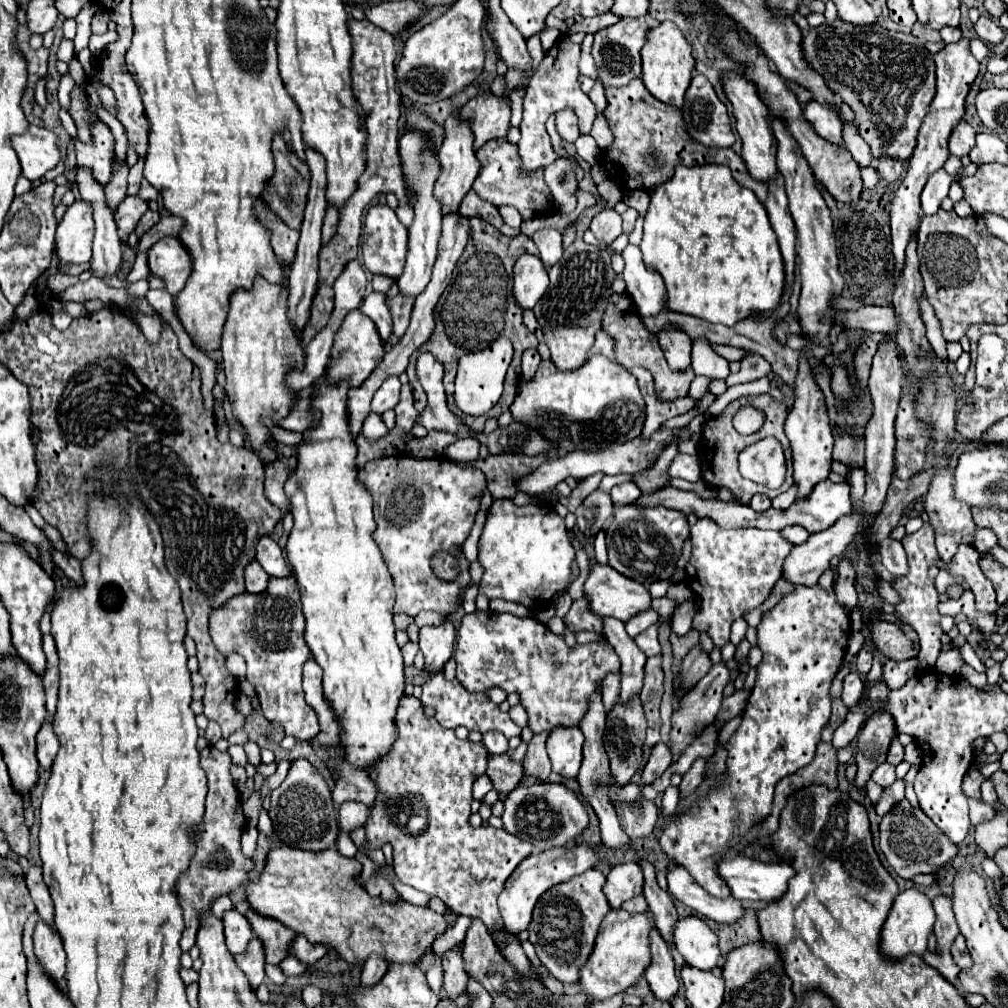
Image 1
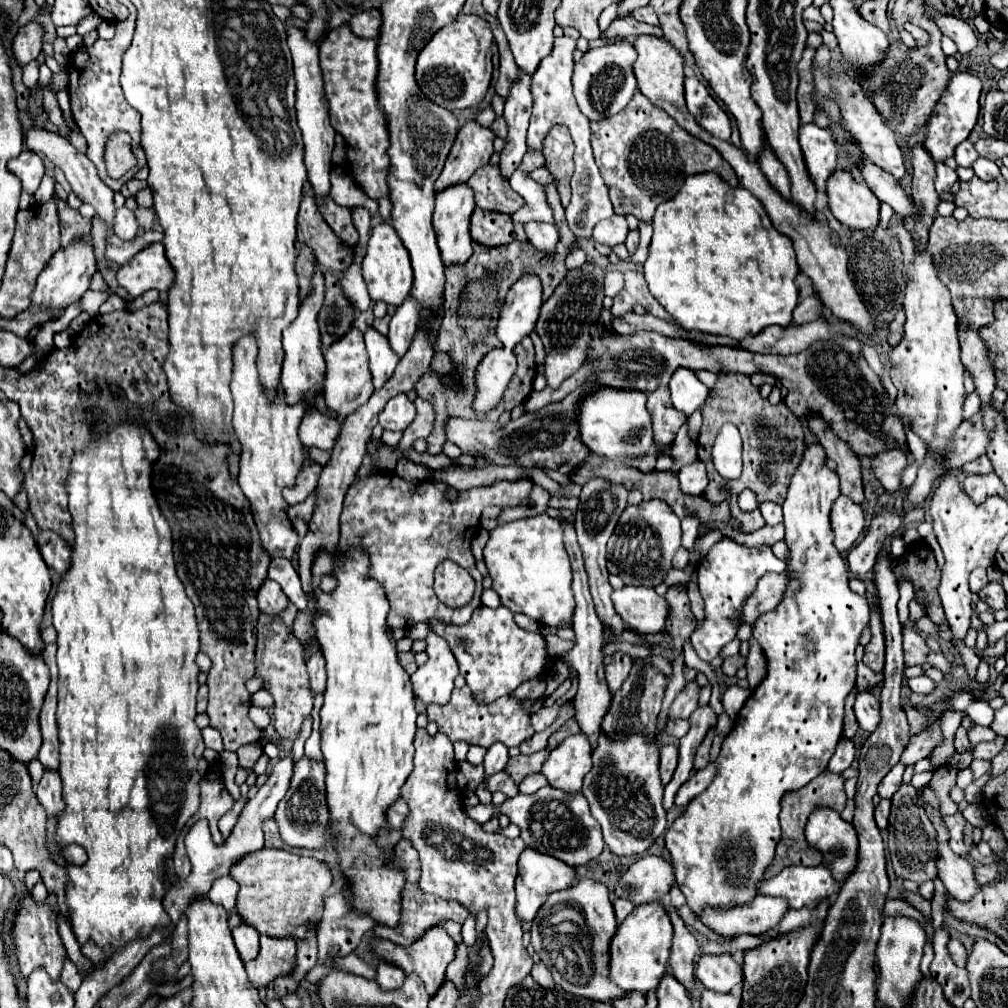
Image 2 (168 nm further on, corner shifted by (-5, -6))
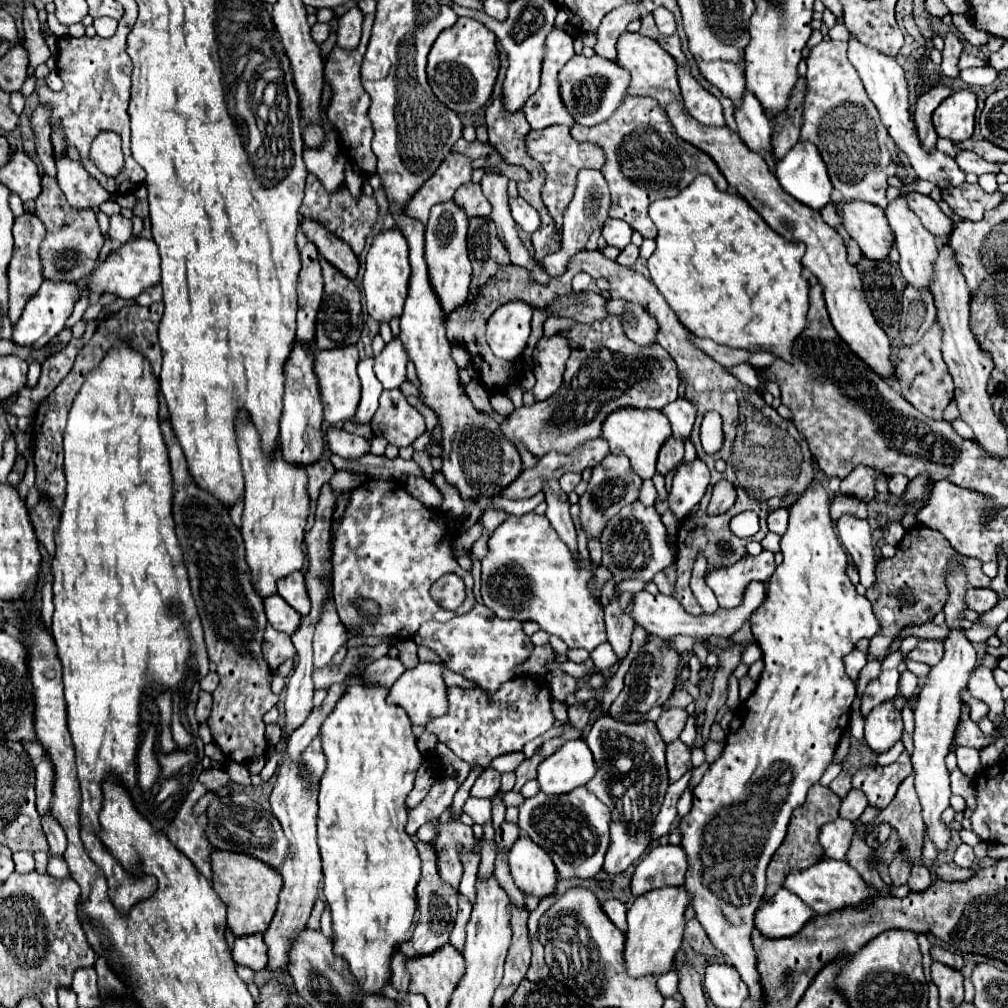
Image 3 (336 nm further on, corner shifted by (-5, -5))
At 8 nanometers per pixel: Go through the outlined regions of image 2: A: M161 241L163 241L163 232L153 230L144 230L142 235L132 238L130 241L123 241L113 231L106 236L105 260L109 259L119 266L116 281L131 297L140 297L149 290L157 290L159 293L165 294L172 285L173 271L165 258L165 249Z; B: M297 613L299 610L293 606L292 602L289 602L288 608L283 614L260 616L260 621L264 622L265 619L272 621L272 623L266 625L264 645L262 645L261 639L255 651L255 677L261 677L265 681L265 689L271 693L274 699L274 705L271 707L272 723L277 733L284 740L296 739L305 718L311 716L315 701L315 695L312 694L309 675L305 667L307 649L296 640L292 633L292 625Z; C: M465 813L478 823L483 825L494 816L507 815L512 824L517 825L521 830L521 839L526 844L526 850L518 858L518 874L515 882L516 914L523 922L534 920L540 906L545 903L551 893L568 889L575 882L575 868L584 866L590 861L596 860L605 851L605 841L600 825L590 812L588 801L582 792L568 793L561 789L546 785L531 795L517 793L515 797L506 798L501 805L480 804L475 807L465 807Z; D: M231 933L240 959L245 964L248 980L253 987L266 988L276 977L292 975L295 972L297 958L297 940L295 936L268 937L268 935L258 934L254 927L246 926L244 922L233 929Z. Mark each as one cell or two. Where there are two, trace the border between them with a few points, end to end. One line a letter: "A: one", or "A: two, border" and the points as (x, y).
A: two, border (160, 242), (152, 242), (136, 252), (127, 261), (118, 265)
B: one
C: two, border (526, 846), (549, 854), (575, 867)
D: two, border (260, 934), (258, 938), (258, 952), (254, 958), (245, 964)

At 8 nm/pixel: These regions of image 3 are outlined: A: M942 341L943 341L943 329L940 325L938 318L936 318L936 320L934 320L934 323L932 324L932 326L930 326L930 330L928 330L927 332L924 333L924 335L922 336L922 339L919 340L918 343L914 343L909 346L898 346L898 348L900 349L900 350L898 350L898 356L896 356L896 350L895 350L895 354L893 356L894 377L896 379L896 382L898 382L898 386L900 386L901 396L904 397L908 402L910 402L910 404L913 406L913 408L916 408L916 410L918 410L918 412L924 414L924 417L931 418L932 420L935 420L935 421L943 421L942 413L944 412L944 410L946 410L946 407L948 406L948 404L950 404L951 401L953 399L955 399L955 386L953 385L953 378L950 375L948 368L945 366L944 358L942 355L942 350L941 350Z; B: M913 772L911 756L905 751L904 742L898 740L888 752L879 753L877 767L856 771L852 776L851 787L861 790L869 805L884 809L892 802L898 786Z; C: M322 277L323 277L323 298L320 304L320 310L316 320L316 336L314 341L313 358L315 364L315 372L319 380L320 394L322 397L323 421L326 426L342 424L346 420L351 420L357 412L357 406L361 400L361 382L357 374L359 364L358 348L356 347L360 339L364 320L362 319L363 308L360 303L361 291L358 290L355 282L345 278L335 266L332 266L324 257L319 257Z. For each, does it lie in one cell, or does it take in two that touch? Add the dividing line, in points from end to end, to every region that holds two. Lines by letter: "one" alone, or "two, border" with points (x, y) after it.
A: one
B: two, border (905, 751), (891, 763), (877, 765)
C: two, border (355, 345), (344, 345), (330, 349), (314, 349)

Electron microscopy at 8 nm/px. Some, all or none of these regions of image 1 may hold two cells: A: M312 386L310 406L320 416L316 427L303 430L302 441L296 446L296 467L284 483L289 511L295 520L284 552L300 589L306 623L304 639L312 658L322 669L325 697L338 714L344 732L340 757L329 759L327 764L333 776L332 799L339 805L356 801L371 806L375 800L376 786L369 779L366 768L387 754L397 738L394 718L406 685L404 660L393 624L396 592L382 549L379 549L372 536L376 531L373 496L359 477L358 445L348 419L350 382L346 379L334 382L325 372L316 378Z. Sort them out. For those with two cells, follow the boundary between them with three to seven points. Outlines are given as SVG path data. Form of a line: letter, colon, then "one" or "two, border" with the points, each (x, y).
A: two, border (343, 752), (344, 756), (352, 764), (365, 770)

